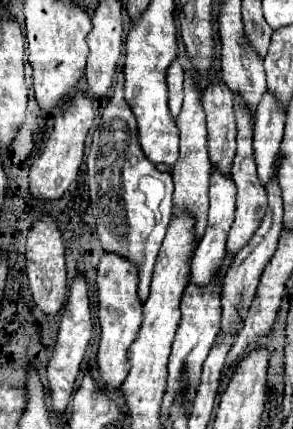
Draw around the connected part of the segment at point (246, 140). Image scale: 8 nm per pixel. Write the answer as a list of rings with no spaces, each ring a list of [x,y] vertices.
[[[234,104],[234,110],[236,110],[236,124],[238,124],[238,136],[236,136],[238,150],[236,150],[236,158],[234,158],[234,166],[232,166],[232,180],[238,188],[238,196],[236,196],[236,218],[234,218],[234,224],[230,228],[228,244],[226,244],[226,252],[230,256],[236,256],[250,242],[250,238],[258,230],[258,226],[266,214],[266,208],[268,208],[266,190],[258,182],[254,152],[252,152],[252,126],[254,126],[254,122],[248,120],[248,114],[244,112],[244,108],[240,108],[240,104]]]

